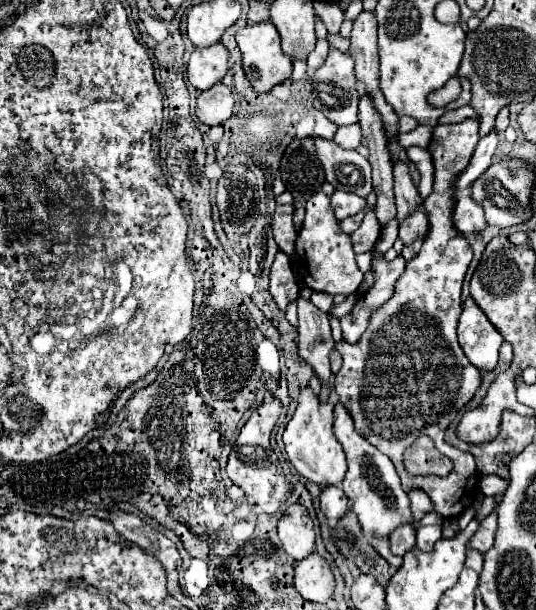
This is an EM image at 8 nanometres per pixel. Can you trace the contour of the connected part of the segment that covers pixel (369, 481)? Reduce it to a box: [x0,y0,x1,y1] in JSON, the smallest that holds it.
[335,402,443,538]

